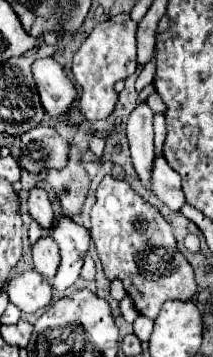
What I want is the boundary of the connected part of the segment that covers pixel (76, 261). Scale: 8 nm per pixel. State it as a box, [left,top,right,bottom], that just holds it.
[51,217,91,291]

